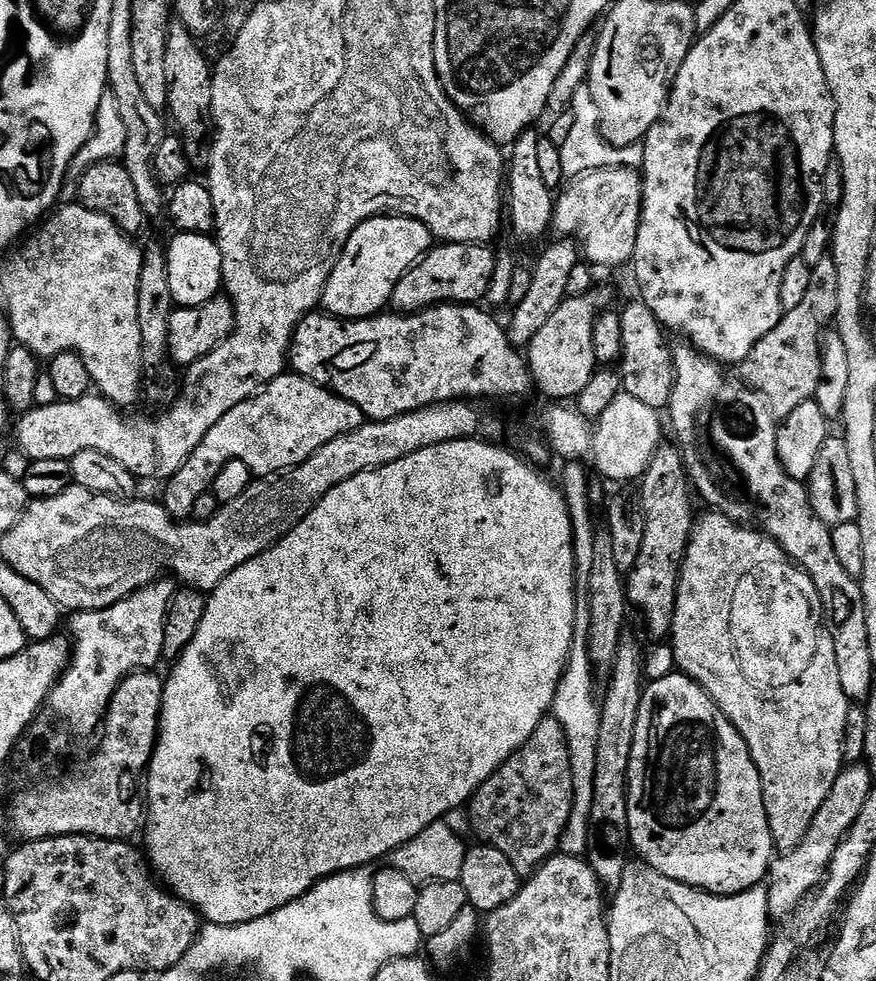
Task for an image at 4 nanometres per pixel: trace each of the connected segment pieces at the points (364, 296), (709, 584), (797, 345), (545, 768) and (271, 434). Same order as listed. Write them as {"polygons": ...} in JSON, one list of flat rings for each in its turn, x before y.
{"polygons":[[[385,214,362,222,362,226,350,234,326,282,323,311,341,320,365,320,368,316,381,315,391,305,394,286,398,286,402,274,415,266,433,246,432,232,409,216]],[[715,510,705,511,705,516,695,521,692,529,692,541,684,555,684,565,680,571,680,585,678,586,678,602,674,610,672,635,670,645,676,655,675,667,684,675,697,681,703,688,708,689,712,701,728,715,730,721,742,734,750,754,754,758,754,766,760,775,762,790,764,791,764,805,768,815,768,825,772,835,772,843,777,849,791,850,797,848,802,838,808,832,812,820,826,798,832,792,836,779,840,777,845,767,844,758,844,731,848,725,850,715,850,701,848,695,842,690,842,681,838,679,838,658,834,654,834,642,828,632,828,625,824,618,824,607,820,601,818,590,814,582,797,568,786,553,780,551,780,543,764,535,763,531,752,526,737,524,735,520,722,512]],[[831,258,815,264,810,278,810,290,806,298,794,306,794,310,781,316,778,326,750,350,750,354,738,365,739,379,750,388,765,393,777,417,789,416,802,402,813,399,823,377,821,341,838,310,838,273]],[[551,714,544,717,532,737,472,795,466,808,471,831,476,831,483,843,502,850,502,854,510,858,514,870,521,874,535,872,541,864,560,852,560,840,564,836,571,813,572,776,568,743,562,726]],[[285,374,274,378,255,396,234,406,234,410,230,410,230,414,223,416,210,430,210,434,206,434,206,438,202,438,202,442,198,442,198,450,194,450,194,454,190,454,190,458,186,458,186,462,182,462,180,469,163,485,163,506,172,515,173,520,177,522,191,521,194,514,194,502,198,502,198,498,202,498,202,494,209,492,214,478,218,478,218,474,221,472,222,466,226,466,226,462,231,460,246,462,246,466,250,466,252,475,256,478,273,476,276,472,284,472,287,468,293,468,306,462,315,452,322,450,322,446,326,446,326,442,334,442,334,438,358,430,365,422,364,412,358,410,358,406,354,406,354,402,350,402,337,392,323,388,321,384,316,384,313,380,307,380,305,376]]]}

